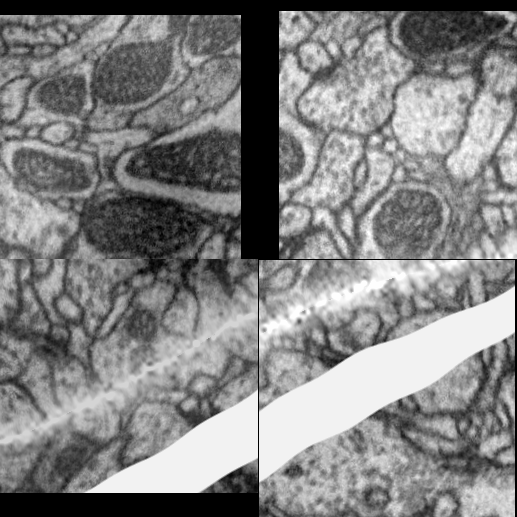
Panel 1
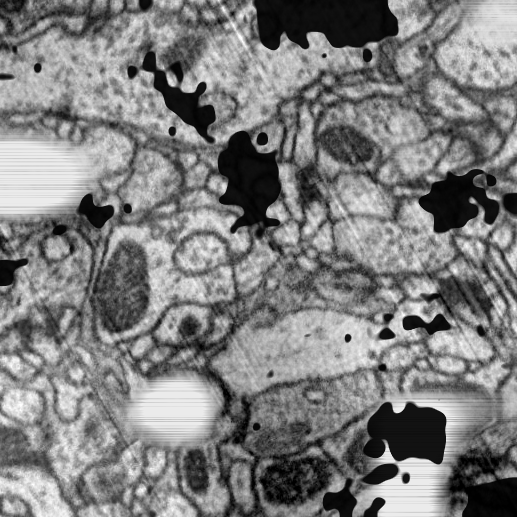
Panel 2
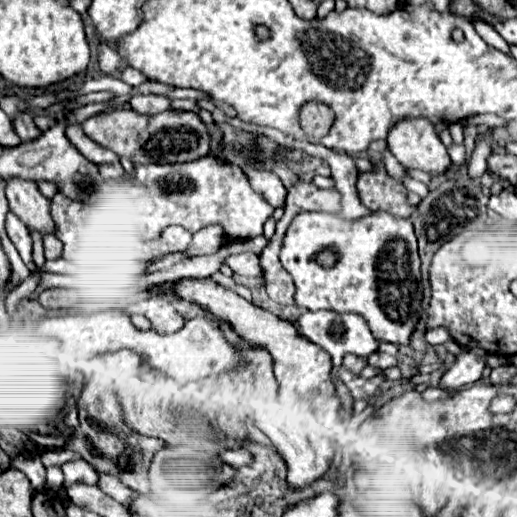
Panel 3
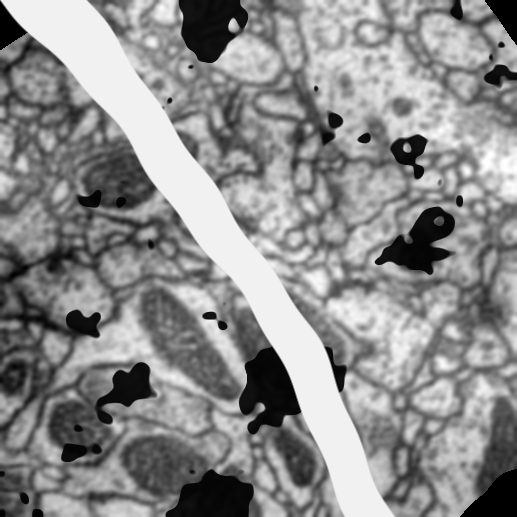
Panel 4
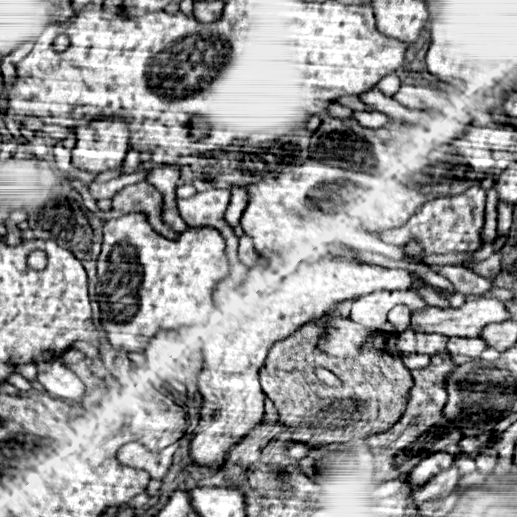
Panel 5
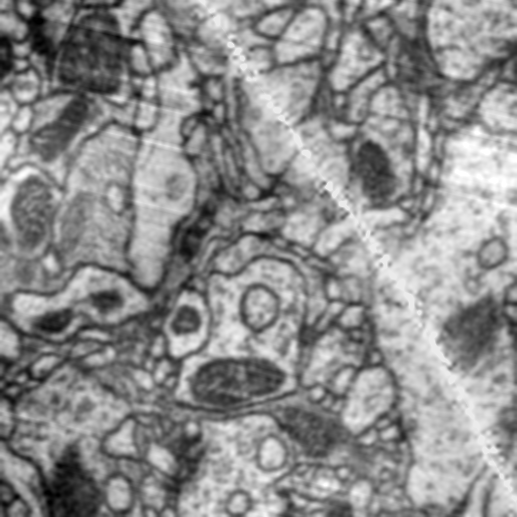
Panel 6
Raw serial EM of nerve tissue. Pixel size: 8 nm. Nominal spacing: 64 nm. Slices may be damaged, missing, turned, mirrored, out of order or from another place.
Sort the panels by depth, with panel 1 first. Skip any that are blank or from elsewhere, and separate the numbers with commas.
1, 4, 2, 6, 3, 5

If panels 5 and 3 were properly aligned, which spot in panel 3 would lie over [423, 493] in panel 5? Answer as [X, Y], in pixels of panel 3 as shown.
[94, 499]

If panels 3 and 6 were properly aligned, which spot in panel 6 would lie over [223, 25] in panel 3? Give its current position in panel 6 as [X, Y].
[497, 214]

